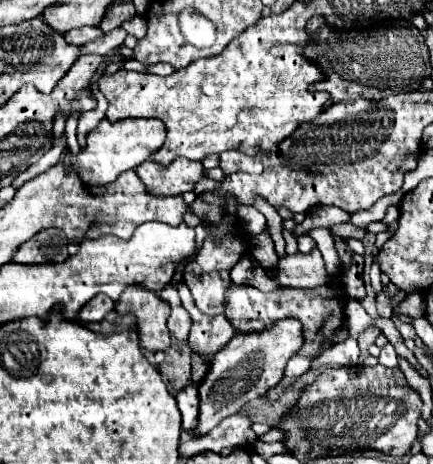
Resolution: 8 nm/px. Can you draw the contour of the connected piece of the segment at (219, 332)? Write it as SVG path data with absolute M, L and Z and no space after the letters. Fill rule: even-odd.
M181 281L177 285L177 291L183 293L181 298L181 303L183 307L187 309L187 313L191 315L193 319L193 329L189 333L189 347L193 353L201 355L201 357L213 357L221 347L223 343L231 341L235 337L235 329L229 325L227 317L225 315L217 315L217 317L209 317L205 313L201 313L195 303L193 303L193 297L191 297L191 291L187 287L185 281ZM185 295L189 295L189 303L185 301Z

